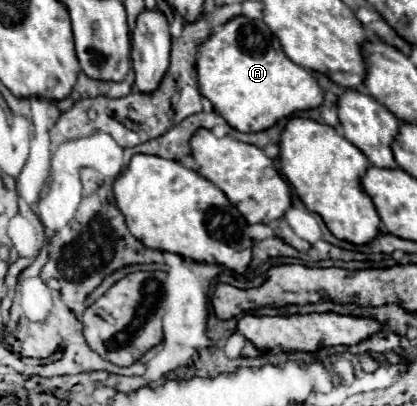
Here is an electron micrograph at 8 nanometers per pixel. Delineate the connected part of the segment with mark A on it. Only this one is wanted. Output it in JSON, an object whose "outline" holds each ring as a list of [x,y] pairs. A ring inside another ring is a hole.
{"outline":[[[236,16],[220,32],[214,32],[198,46],[198,86],[214,110],[240,132],[260,132],[296,110],[310,110],[322,104],[324,92],[316,78],[294,64],[280,50],[276,36],[262,20]]]}

